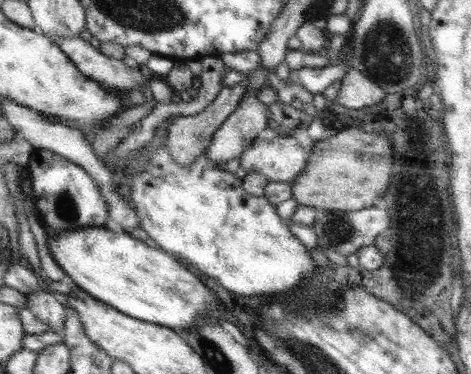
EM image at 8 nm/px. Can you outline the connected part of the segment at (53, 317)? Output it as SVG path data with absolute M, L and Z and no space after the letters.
M41 289L34 291L27 294L26 307L34 313L38 321L48 326L48 332L62 333L66 322L66 309L58 295Z

